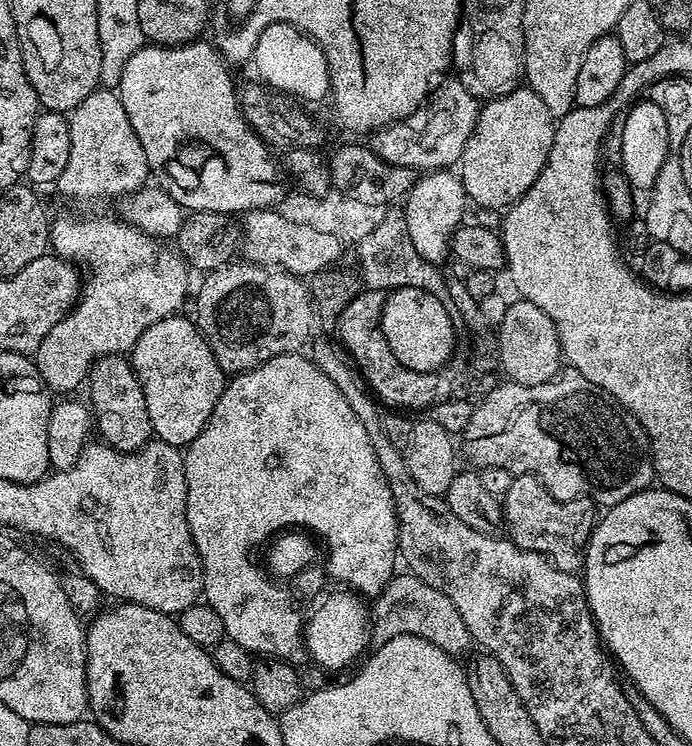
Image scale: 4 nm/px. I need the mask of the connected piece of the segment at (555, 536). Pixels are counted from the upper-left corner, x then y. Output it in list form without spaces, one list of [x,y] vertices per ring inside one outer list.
[[[516,474],[510,482],[510,490],[506,490],[502,498],[502,507],[504,510],[503,527],[506,529],[507,539],[517,544],[522,551],[536,552],[540,556],[545,556],[555,568],[563,572],[576,574],[583,569],[588,539],[591,538],[592,530],[598,523],[598,508],[593,501],[587,498],[559,500],[546,490],[544,483],[536,476]]]

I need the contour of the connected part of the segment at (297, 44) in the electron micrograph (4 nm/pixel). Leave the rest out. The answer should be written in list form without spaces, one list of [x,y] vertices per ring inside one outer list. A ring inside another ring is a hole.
[[[286,23],[264,27],[252,49],[257,76],[269,89],[284,92],[302,100],[318,102],[331,91],[329,66],[324,51],[303,32]]]

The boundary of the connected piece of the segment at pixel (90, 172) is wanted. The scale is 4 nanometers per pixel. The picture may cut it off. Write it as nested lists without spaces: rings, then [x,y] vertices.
[[[112,90],[91,92],[68,116],[70,126],[70,159],[66,170],[54,185],[72,200],[112,200],[123,198],[149,183],[150,173],[142,142],[126,118],[119,95]]]

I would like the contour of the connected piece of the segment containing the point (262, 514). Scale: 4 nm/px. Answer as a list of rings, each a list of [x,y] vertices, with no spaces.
[[[288,352],[285,356],[278,358],[270,358],[270,362],[266,362],[262,366],[258,366],[249,372],[241,372],[233,375],[231,379],[225,383],[222,398],[218,398],[218,406],[214,406],[214,414],[208,419],[208,425],[202,430],[202,434],[198,434],[198,438],[194,438],[194,442],[187,445],[184,452],[184,469],[186,470],[186,482],[188,483],[188,497],[186,498],[186,522],[190,526],[190,534],[194,538],[194,546],[200,555],[200,565],[204,571],[204,591],[203,599],[217,612],[218,618],[222,618],[222,626],[227,639],[238,642],[238,646],[242,646],[247,652],[251,652],[260,658],[273,656],[279,660],[287,660],[289,662],[300,662],[300,659],[306,656],[305,649],[305,628],[296,628],[296,612],[292,612],[292,608],[288,608],[288,600],[284,600],[284,592],[280,592],[280,588],[274,586],[273,582],[260,576],[260,572],[253,570],[251,561],[248,560],[248,548],[252,548],[252,544],[256,544],[256,540],[260,540],[260,536],[264,536],[264,532],[268,532],[268,528],[276,528],[276,524],[288,524],[288,520],[300,520],[300,524],[312,524],[312,528],[320,528],[320,532],[324,532],[324,536],[328,536],[328,544],[332,544],[332,568],[352,568],[352,572],[364,572],[364,589],[359,595],[364,598],[375,598],[383,590],[385,586],[392,580],[394,573],[398,568],[398,526],[396,525],[396,507],[394,506],[394,498],[390,494],[390,486],[386,482],[386,474],[382,474],[382,466],[378,466],[378,454],[374,454],[374,446],[370,446],[370,438],[366,434],[366,426],[362,426],[362,422],[358,422],[358,418],[354,414],[354,410],[350,410],[350,402],[346,402],[346,398],[342,398],[342,394],[338,390],[338,386],[334,386],[334,382],[330,382],[330,378],[326,378],[326,374],[322,374],[322,370],[317,364],[313,364],[307,355]]]

